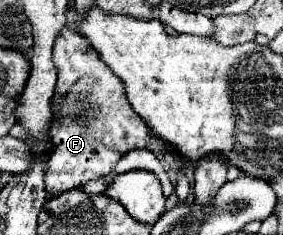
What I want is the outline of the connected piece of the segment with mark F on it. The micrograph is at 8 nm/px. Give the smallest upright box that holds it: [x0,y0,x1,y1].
[45,27,153,199]

